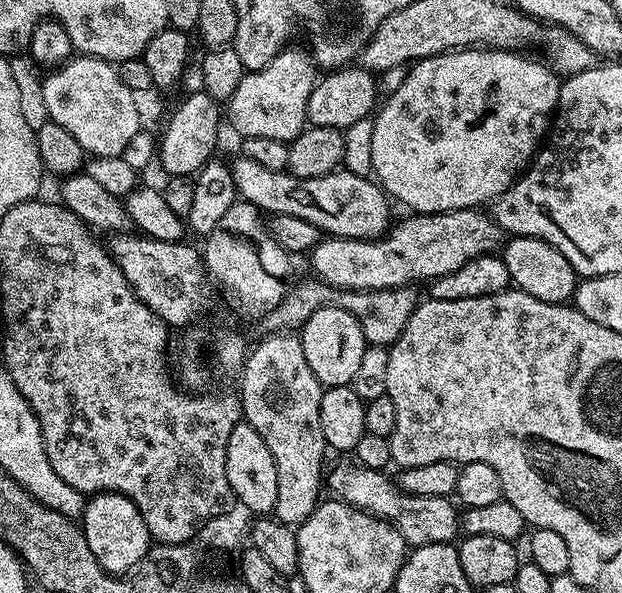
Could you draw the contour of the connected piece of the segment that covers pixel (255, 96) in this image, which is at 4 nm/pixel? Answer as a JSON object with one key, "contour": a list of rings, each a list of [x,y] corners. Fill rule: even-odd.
{"contour":[[[292,49],[281,50],[270,64],[266,64],[260,70],[247,71],[238,88],[234,88],[232,97],[227,99],[227,117],[228,114],[232,117],[232,126],[240,136],[244,138],[267,136],[269,140],[289,143],[306,128],[310,100],[308,87],[317,81],[318,70],[307,49]]]}

